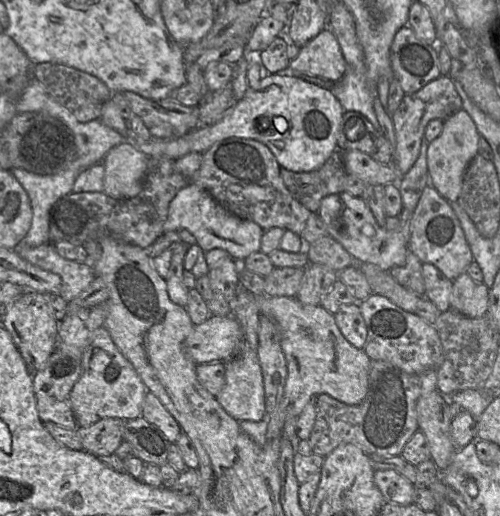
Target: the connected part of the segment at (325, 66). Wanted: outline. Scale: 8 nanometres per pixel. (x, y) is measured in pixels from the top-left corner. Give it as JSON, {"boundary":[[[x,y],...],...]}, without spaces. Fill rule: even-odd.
{"boundary":[[[326,27],[300,47],[298,55],[289,60],[288,70],[339,81],[347,70],[347,63],[336,36]]]}

